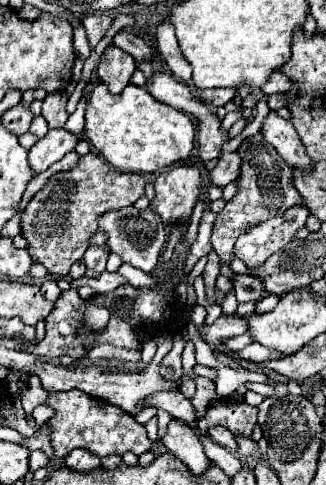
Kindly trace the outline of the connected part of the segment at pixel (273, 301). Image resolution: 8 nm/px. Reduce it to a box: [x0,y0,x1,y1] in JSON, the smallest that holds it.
[256,294,278,314]

